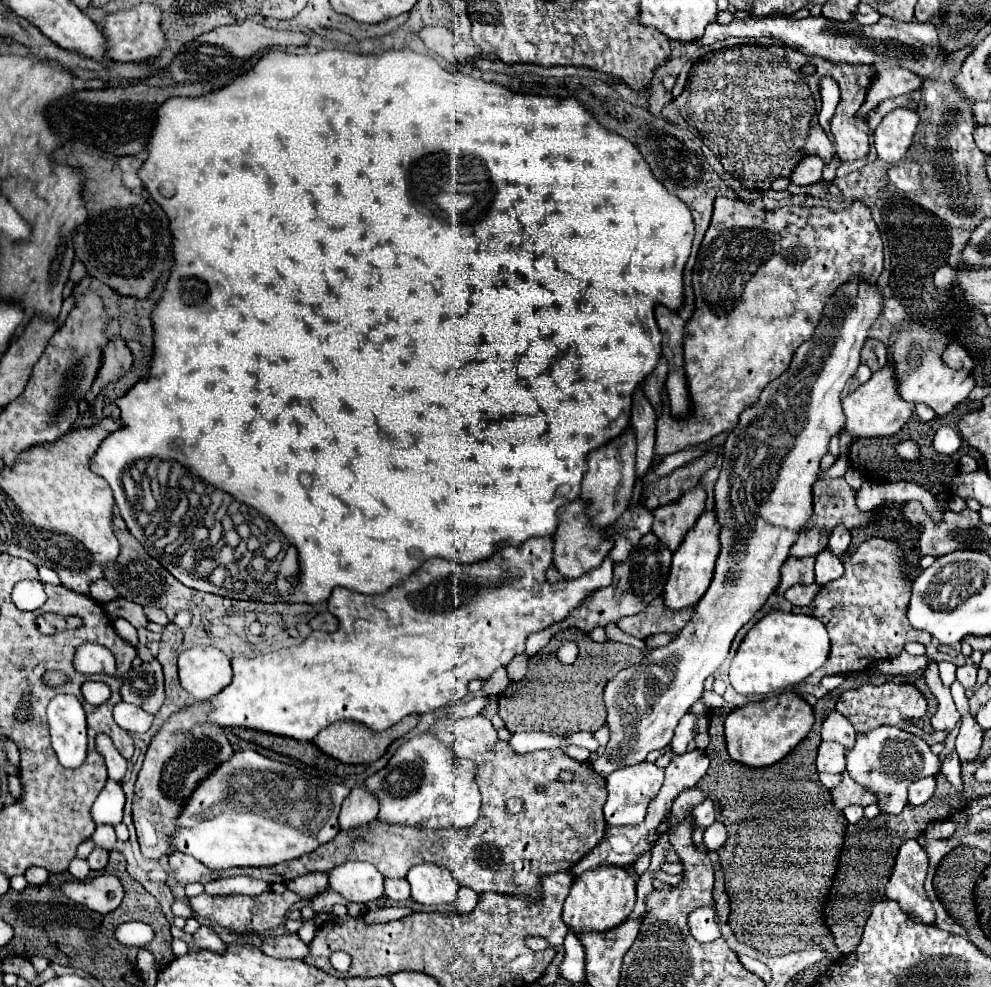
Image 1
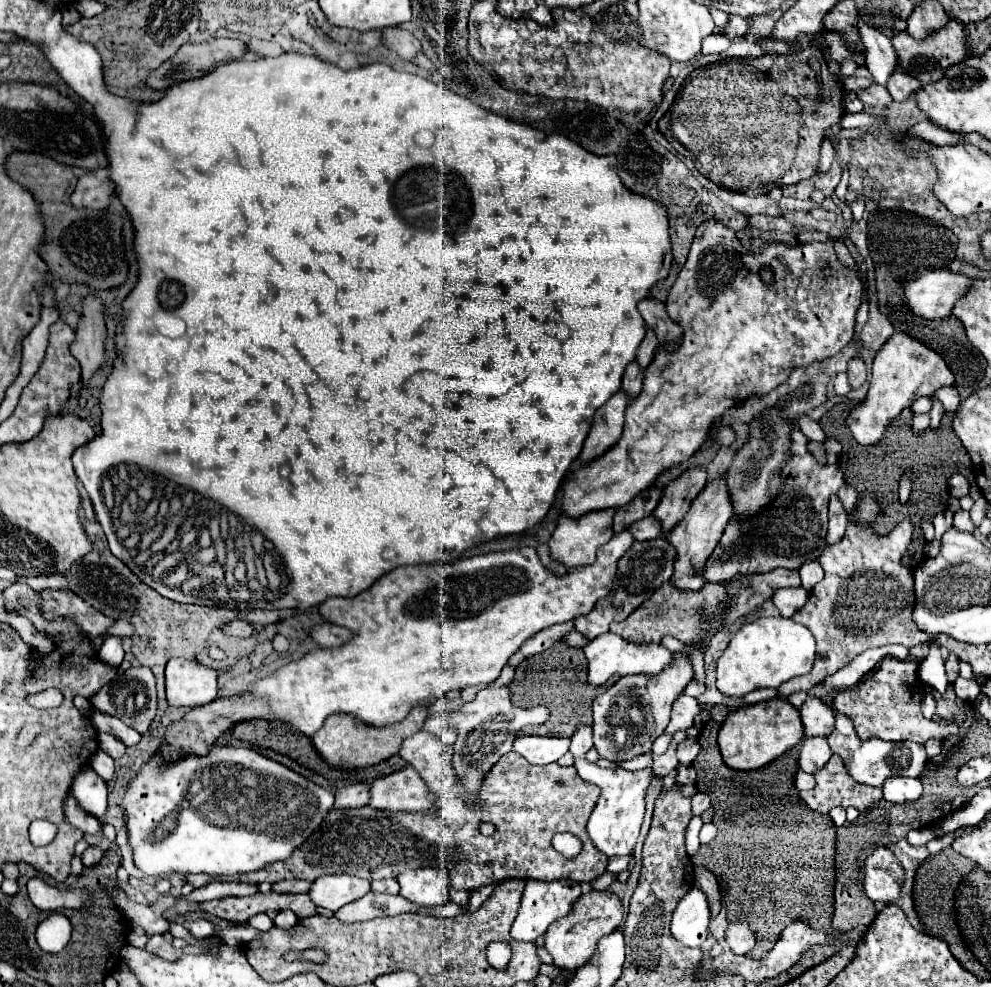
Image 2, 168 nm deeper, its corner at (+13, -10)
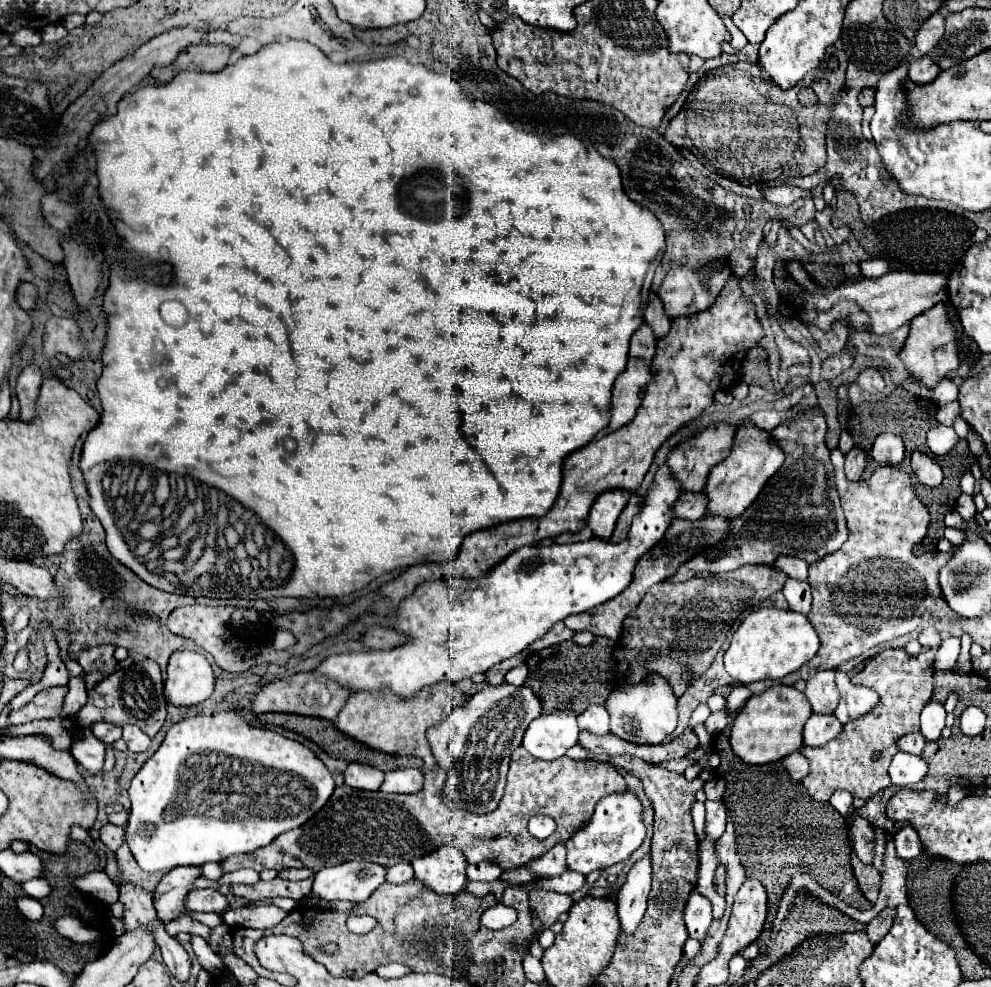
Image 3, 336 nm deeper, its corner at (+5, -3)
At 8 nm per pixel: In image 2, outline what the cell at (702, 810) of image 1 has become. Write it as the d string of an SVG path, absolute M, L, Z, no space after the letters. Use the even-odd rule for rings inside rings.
M697 792L693 796L693 814L701 816L705 810L709 810L709 796L703 792Z

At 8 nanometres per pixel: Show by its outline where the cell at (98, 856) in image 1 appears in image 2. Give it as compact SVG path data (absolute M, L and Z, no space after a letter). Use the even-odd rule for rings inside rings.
M89 846L85 852L83 852L83 866L93 866L97 864L101 858L103 858L103 850L99 846Z

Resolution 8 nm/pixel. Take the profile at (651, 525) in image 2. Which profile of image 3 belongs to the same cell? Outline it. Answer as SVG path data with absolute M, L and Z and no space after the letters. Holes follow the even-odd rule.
M683 493L683 499L677 499L673 513L677 519L699 519L703 517L703 507L705 507L703 493L695 493L695 495Z

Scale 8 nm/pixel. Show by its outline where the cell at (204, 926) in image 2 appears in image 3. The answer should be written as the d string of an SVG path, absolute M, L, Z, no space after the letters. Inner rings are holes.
M197 889L197 891L191 891L187 895L185 907L189 911L223 913L227 909L227 899L217 889Z

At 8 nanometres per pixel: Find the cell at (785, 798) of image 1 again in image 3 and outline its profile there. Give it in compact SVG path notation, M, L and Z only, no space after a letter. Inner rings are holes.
M729 725L715 735L715 747L713 753L719 755L721 763L719 767L713 769L715 777L723 777L727 783L725 795L723 795L723 805L727 809L727 813L731 815L731 821L735 823L735 835L737 835L737 855L741 859L741 865L745 867L745 875L751 879L759 879L767 891L767 923L769 927L773 925L773 919L777 915L777 907L781 903L783 891L785 887L791 883L791 879L795 877L795 873L807 873L811 877L815 877L823 887L827 887L827 891L835 891L835 895L839 899L843 899L847 905L855 907L855 909L869 909L872 904L863 897L853 871L851 871L851 863L849 863L849 839L845 829L845 819L843 815L839 815L831 803L817 803L815 799L811 799L805 791L805 787L799 781L793 781L791 775L783 769L783 763L767 763L767 765L749 765L743 763L729 745Z

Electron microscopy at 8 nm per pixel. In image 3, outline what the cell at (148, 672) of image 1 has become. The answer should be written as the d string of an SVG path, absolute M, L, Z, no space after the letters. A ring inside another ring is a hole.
M145 659L145 661L133 663L131 667L117 669L113 675L105 677L95 689L91 689L87 703L77 713L77 723L81 723L83 727L89 727L97 721L115 723L119 727L123 723L135 723L149 737L153 737L165 721L165 715L167 715L165 705L167 701L163 695L163 679L161 679L159 665L151 659Z

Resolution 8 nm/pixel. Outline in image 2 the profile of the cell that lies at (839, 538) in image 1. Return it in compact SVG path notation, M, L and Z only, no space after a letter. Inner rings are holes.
M837 496L831 498L829 502L829 530L827 530L827 544L835 544L843 538L847 526L847 514L843 504L839 502Z

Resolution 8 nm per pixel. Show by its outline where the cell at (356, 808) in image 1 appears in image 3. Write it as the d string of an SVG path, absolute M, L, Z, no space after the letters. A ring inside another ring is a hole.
M349 763L347 771L345 771L345 783L353 789L379 791L379 787L383 783L383 771L379 771L377 767Z

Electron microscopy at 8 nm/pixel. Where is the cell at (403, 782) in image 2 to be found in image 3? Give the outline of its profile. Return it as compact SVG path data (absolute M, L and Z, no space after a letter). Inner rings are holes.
M397 769L387 771L381 785L383 793L419 793L423 789L421 769Z

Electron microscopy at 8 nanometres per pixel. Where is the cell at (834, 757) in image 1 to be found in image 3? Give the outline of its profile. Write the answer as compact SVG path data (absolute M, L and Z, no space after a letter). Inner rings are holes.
M811 715L805 723L803 731L803 745L805 747L819 747L835 739L843 731L843 725L835 719L835 715Z

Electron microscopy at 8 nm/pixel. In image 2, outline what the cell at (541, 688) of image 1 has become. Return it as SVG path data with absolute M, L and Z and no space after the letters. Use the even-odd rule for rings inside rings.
M557 642L553 648L525 658L515 668L515 680L509 684L511 696L521 696L515 704L523 708L533 708L535 704L545 706L549 710L549 720L535 726L521 730L519 736L527 734L541 734L541 736L571 736L579 724L591 724L591 702L597 698L605 686L591 686L587 682L587 658L581 654L579 648L571 648L565 642Z

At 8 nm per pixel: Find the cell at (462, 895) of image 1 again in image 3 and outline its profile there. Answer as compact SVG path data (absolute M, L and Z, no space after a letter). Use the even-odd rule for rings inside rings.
M479 863L479 865L467 865L467 879L469 881L483 881L483 883L491 883L495 879L499 879L501 871L499 867L495 867L495 863Z

